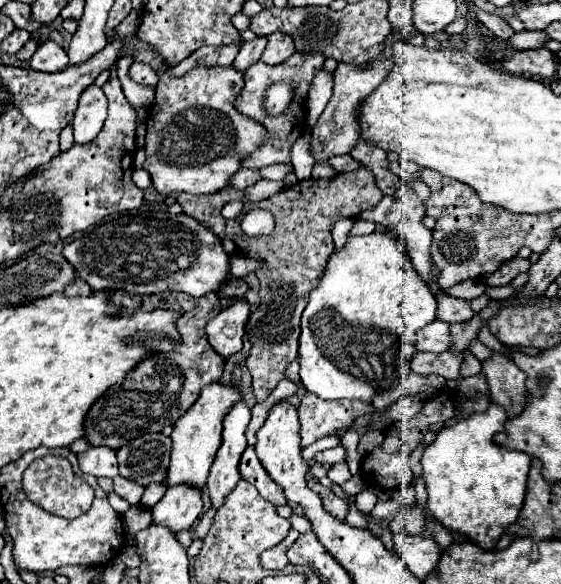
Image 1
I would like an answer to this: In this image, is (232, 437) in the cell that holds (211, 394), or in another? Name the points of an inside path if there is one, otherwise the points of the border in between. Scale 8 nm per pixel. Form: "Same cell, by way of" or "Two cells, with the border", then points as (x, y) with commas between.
Two cells, with the border (206, 486), (209, 470), (213, 465), (216, 453), (222, 442), (224, 417), (232, 408), (232, 405), (235, 404), (235, 400), (242, 398)

